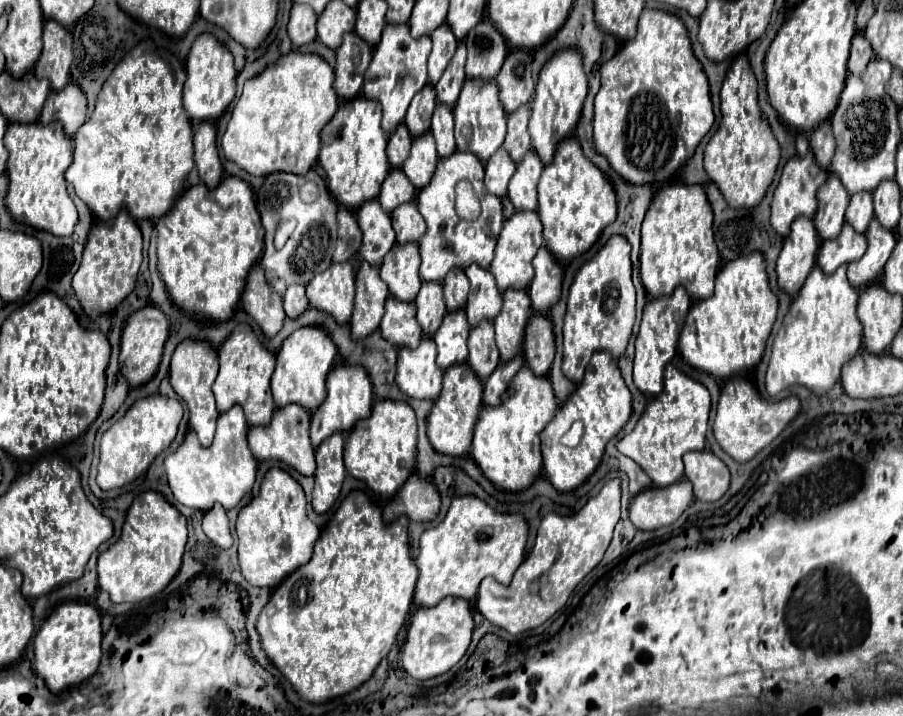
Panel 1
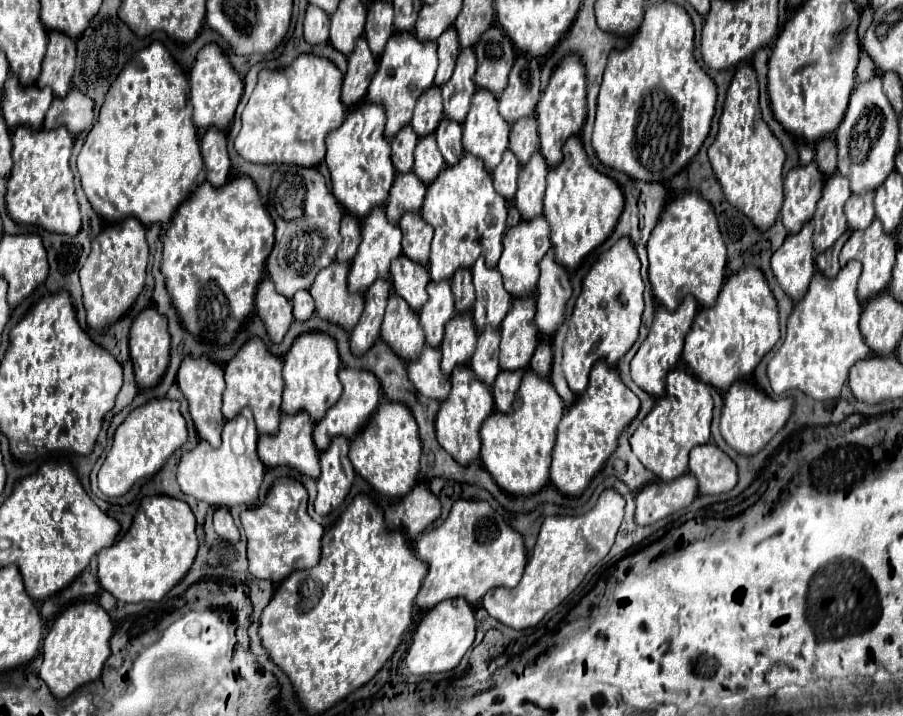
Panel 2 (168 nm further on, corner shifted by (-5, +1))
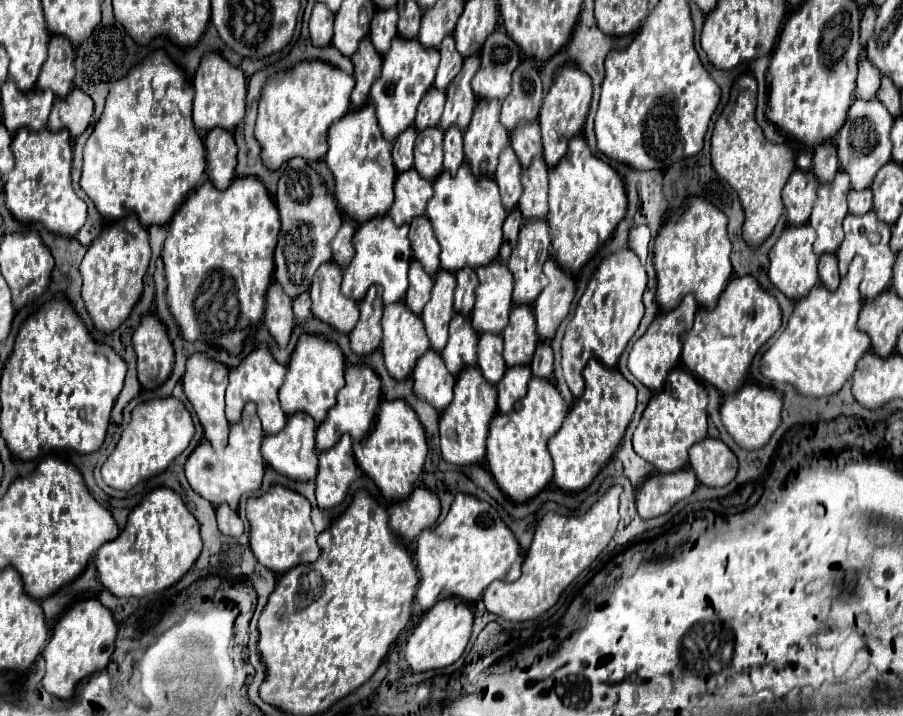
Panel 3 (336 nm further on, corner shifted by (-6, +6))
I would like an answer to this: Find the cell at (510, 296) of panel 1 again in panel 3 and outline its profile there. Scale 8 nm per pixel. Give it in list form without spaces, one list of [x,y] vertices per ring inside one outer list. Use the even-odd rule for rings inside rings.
[[[514,305],[510,321],[502,331],[504,337],[504,361],[512,365],[528,365],[538,343],[536,321],[532,317],[530,305]]]

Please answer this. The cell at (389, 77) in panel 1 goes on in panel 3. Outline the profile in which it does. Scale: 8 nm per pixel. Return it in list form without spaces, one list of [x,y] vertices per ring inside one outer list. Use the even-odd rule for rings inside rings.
[[[404,37],[392,39],[390,51],[388,55],[384,55],[382,75],[370,89],[370,101],[376,107],[378,125],[388,141],[394,141],[404,129],[408,129],[408,125],[412,125],[422,95],[432,87],[438,63],[440,63],[438,49],[426,49],[424,45],[420,45],[418,39]]]

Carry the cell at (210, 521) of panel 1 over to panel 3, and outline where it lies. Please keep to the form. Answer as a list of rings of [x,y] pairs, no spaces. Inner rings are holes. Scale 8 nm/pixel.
[[[218,505],[216,507],[216,517],[218,517],[218,527],[224,535],[230,537],[240,537],[244,531],[244,523],[238,517],[236,511],[232,511],[228,505]]]

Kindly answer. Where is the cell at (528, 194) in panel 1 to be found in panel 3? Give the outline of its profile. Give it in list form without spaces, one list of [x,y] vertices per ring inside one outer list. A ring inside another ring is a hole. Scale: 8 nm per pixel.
[[[534,157],[530,167],[522,171],[522,197],[518,201],[518,209],[526,219],[540,219],[548,213],[548,165],[542,157]]]

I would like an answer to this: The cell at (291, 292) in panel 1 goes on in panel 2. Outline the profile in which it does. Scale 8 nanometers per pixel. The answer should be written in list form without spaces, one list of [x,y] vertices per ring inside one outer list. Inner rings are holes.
[[[299,290],[295,296],[293,296],[293,316],[295,320],[299,322],[305,322],[307,318],[311,318],[315,312],[315,306],[313,306],[313,298],[307,290]]]

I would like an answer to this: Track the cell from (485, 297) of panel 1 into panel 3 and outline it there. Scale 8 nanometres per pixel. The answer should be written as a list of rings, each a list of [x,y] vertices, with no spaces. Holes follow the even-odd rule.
[[[492,261],[476,269],[478,273],[478,289],[476,289],[476,305],[472,309],[472,325],[476,325],[478,333],[502,333],[508,325],[508,313],[512,309],[512,273],[502,261]]]

